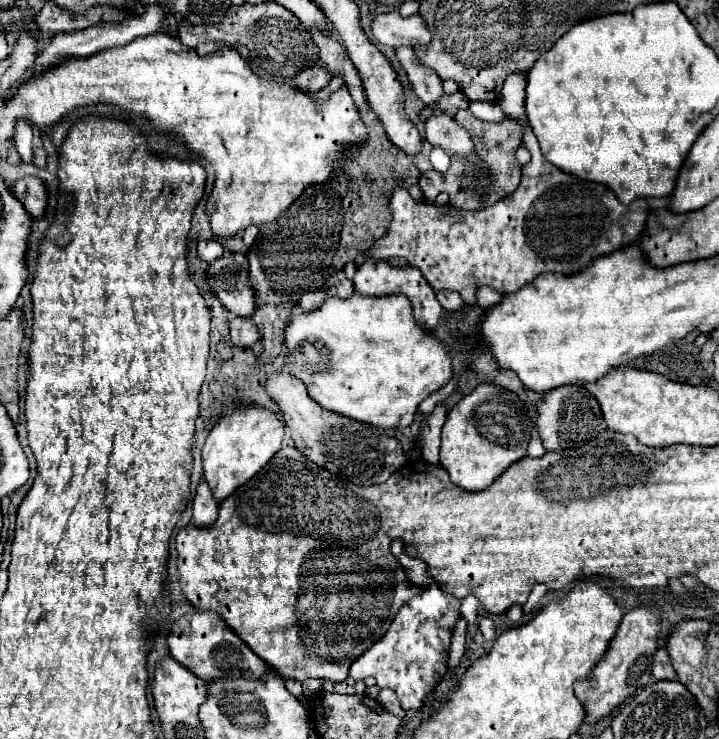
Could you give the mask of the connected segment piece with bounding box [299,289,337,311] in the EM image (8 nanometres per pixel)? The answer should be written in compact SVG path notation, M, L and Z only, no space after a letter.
M317 289L317 291L309 291L309 293L303 293L301 299L299 299L299 307L303 311L313 311L315 307L319 307L327 297L331 295L337 295L337 293L329 293L329 291L323 291L323 289Z

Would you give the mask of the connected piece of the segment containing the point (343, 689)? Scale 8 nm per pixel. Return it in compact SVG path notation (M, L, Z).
M347 677L341 683L333 683L333 681L323 681L323 689L329 693L347 693L347 695L363 695L365 693L365 683L357 681L353 677Z

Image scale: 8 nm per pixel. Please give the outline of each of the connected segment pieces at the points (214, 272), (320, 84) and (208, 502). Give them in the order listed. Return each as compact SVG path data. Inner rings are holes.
M225 253L207 267L211 293L237 317L251 317L255 297L249 285L249 263L243 253Z
M319 63L319 65L313 65L311 69L301 71L301 73L295 77L295 85L297 85L299 89L303 89L303 93L307 93L307 95L313 95L313 93L321 91L323 87L329 85L329 81L331 81L331 77L329 77L329 73L321 67L321 63Z
M199 483L193 499L193 521L197 527L209 527L217 521L217 501L213 499L207 483Z

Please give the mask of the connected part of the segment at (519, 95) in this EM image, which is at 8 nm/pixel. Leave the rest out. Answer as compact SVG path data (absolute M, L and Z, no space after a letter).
M511 73L507 79L505 79L505 87L503 87L503 99L501 99L501 109L511 115L511 117L517 117L521 119L523 123L527 123L525 119L525 75L523 73Z

